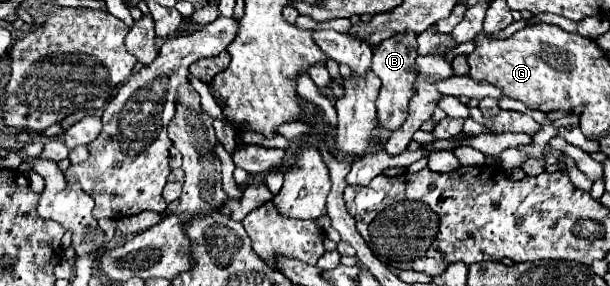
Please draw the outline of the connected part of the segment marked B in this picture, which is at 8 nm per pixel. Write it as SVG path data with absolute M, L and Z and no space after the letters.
M402 31L402 33L394 33L390 39L382 41L376 49L374 49L374 57L372 57L372 71L382 79L382 89L380 89L380 97L376 101L376 109L378 109L378 119L380 125L384 125L390 131L396 131L408 117L408 103L412 99L412 95L416 95L416 87L414 81L418 77L418 69L416 69L416 37L418 33L412 31Z

